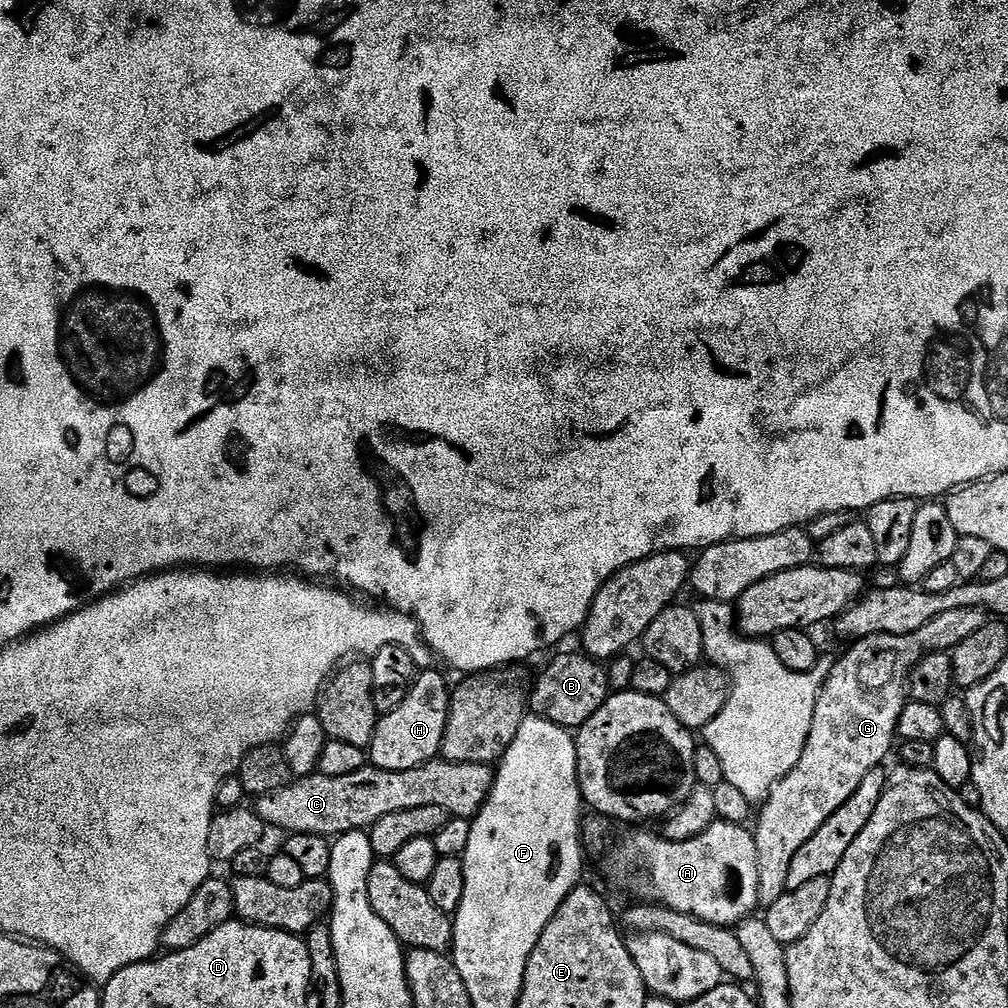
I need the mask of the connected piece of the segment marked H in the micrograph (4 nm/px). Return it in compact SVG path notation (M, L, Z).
M421 671L412 684L410 694L406 694L406 698L402 698L402 702L398 702L394 710L383 713L377 719L374 738L366 752L371 767L382 770L414 770L440 756L452 694L447 678L436 671Z

